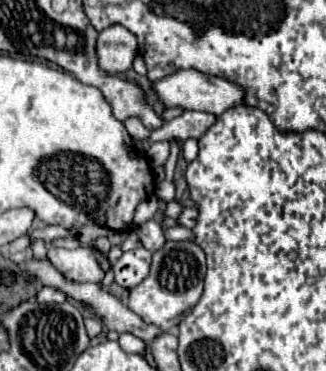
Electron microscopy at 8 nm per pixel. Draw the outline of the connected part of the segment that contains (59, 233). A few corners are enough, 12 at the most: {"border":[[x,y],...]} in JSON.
{"border":[[46,225],[34,231],[32,239],[40,237],[46,243],[58,237],[68,237],[68,229]]}

